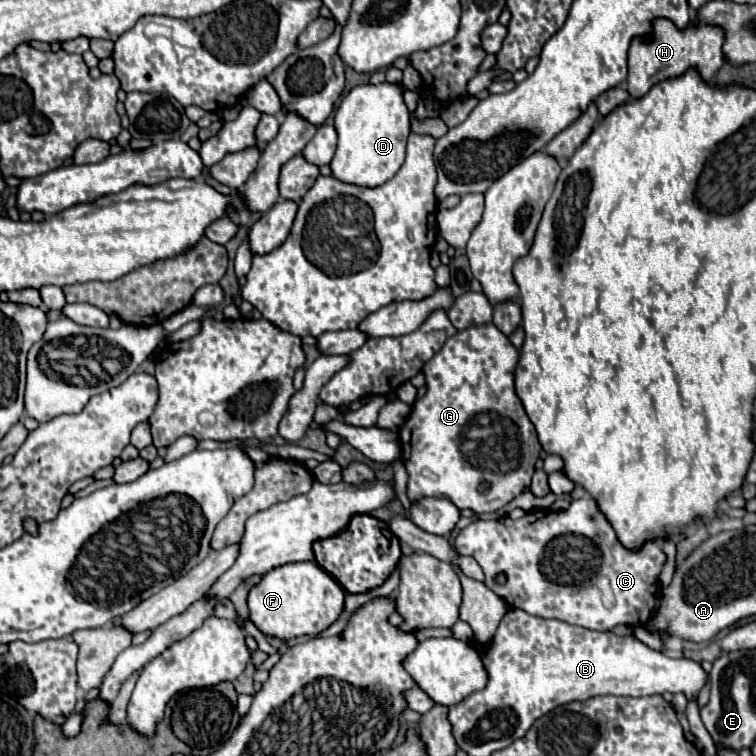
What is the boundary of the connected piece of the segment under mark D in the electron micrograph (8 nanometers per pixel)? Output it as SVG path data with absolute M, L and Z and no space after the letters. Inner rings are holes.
M408 65L400 83L364 83L350 89L334 113L338 149L330 167L336 179L360 187L376 187L386 183L400 169L406 153L406 139L410 135L410 111L404 103L404 91L416 93L422 83L420 73Z

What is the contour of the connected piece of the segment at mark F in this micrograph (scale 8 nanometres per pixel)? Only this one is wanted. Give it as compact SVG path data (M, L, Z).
M314 561L286 563L268 571L248 593L250 621L268 637L294 639L318 635L328 629L344 611L344 589Z

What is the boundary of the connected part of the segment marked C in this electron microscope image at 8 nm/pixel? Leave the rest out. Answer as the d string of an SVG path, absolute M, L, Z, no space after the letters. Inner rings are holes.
M574 499L566 511L528 511L522 519L516 521L510 517L502 517L498 521L476 519L456 537L456 551L478 561L486 575L486 587L490 587L508 605L534 617L558 619L596 631L608 631L616 625L644 625L656 609L660 591L658 575L666 565L666 553L652 539L644 541L640 549L624 547L616 539L614 527L608 523L600 507L596 507L594 499ZM498 575L506 577L504 585L496 583Z

